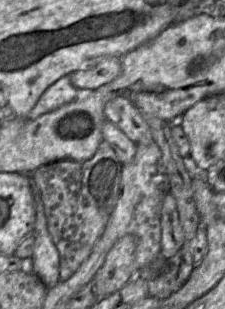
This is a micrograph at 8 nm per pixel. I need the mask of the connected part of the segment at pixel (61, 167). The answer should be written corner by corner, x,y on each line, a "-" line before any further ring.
103,140
94,156
88,160
57,160
42,165
31,174
35,190
43,203
48,231
59,253
60,281
69,279
78,270
102,235
118,198
121,168
122,163
114,149

